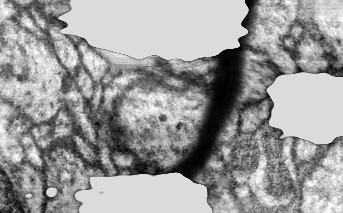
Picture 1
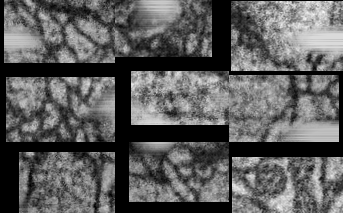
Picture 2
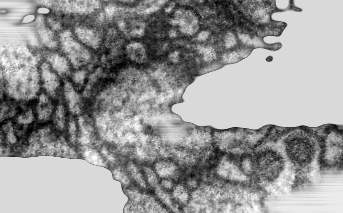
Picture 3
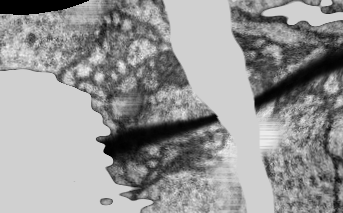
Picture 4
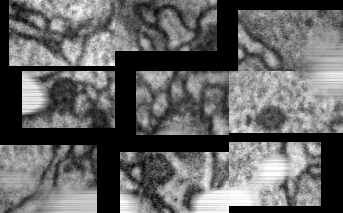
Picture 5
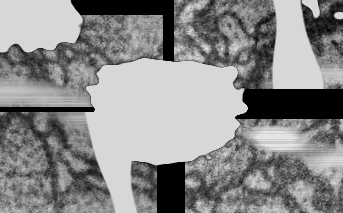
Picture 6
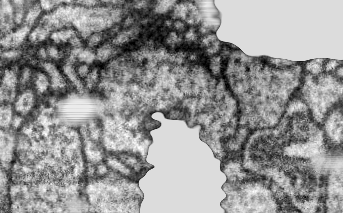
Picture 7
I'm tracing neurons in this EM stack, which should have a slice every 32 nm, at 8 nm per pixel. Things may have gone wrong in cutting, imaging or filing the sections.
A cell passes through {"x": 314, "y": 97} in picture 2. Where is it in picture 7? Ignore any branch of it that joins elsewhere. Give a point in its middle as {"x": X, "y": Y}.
{"x": 322, "y": 93}

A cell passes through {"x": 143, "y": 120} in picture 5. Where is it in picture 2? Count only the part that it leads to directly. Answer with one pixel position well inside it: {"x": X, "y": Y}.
{"x": 16, "y": 137}

